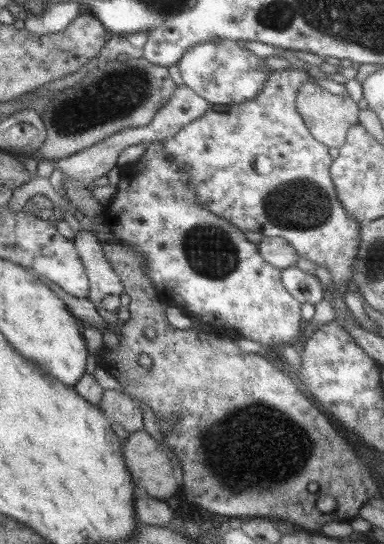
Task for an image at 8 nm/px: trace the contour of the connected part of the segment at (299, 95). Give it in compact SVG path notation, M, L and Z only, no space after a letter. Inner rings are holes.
M305 68L271 72L262 90L252 100L245 104L231 104L227 112L208 109L161 144L164 154L188 174L186 184L190 182L190 187L194 188L194 198L202 208L228 220L241 231L259 232L264 237L280 236L296 250L298 257L326 268L336 294L343 297L347 291L346 285L351 282L352 262L360 242L358 228L362 224L346 215L336 197L329 173L332 159L328 148L344 145L348 128L358 123L359 109L357 102L349 96L331 94L316 85L315 77L313 72ZM256 156L266 156L270 160L270 172L265 175L255 172Z

